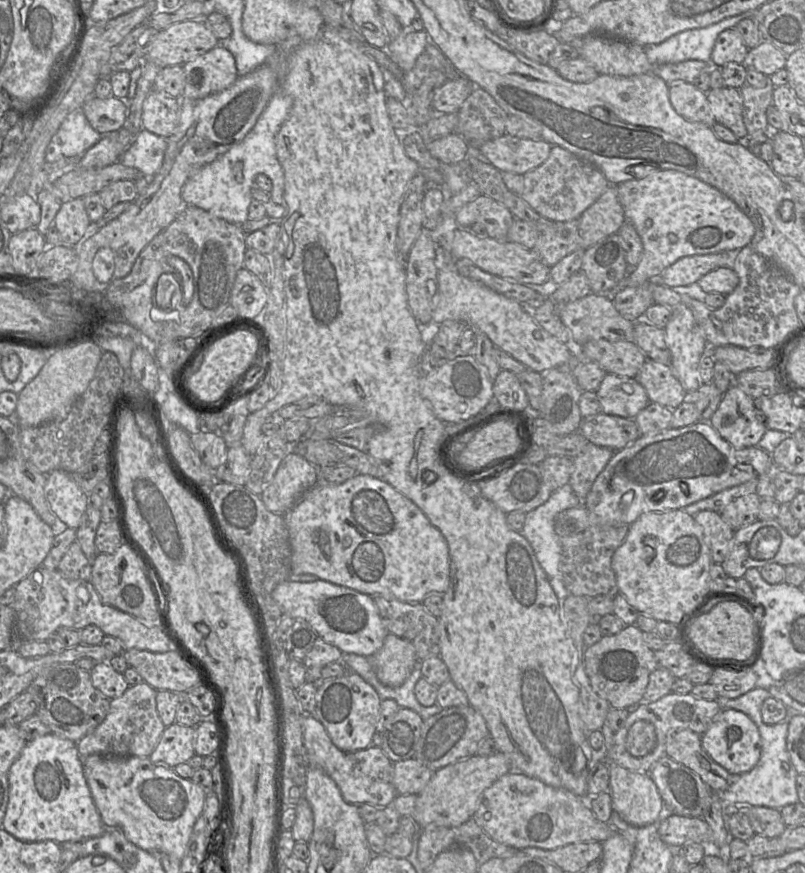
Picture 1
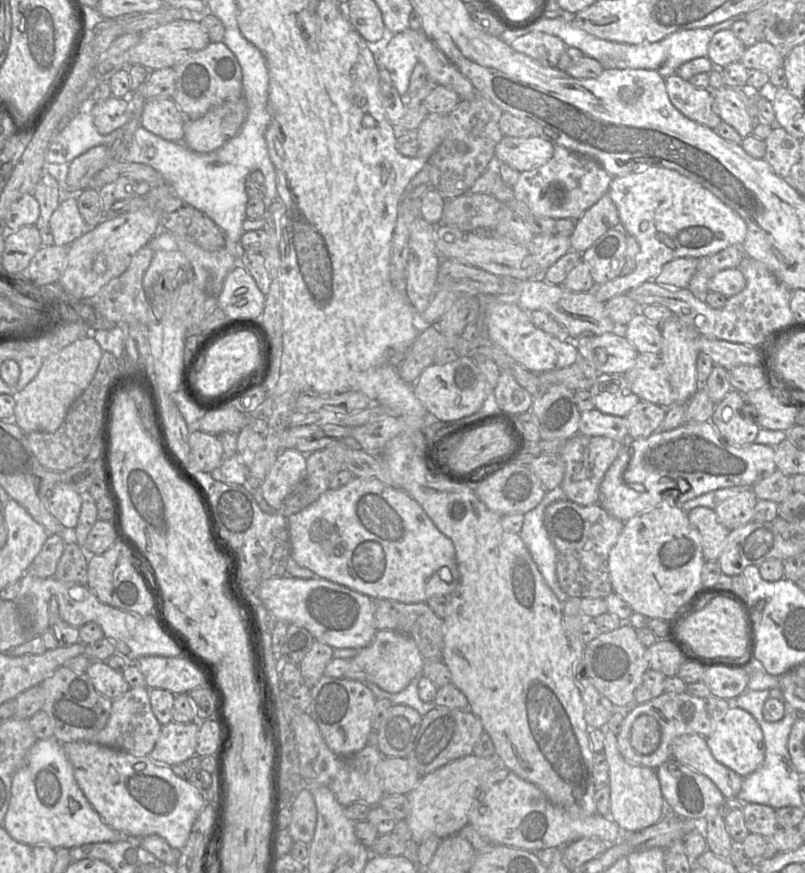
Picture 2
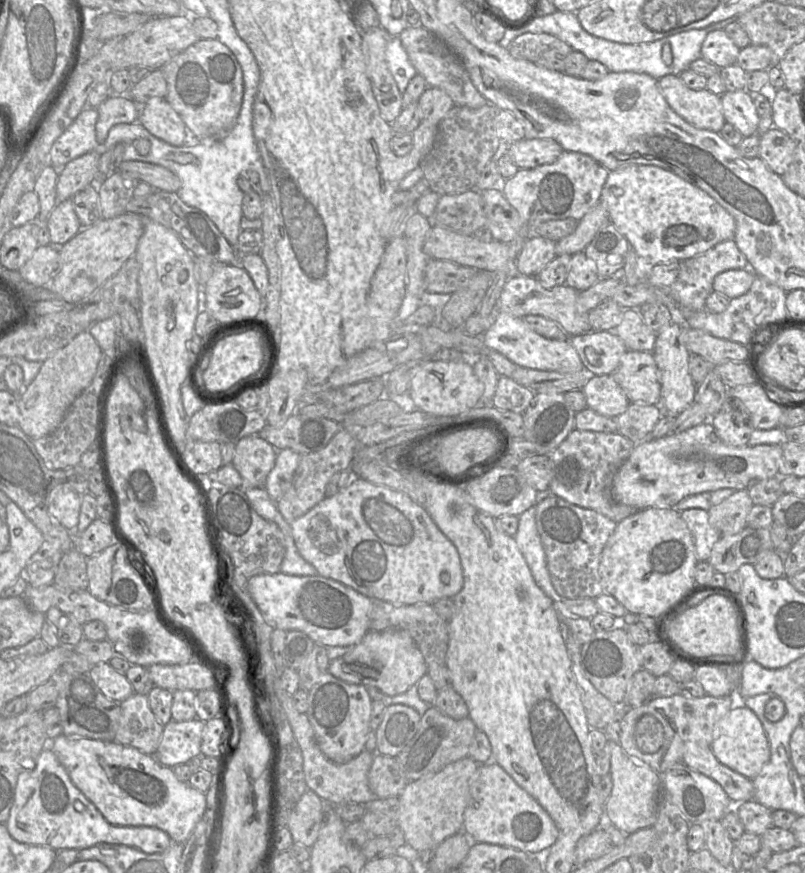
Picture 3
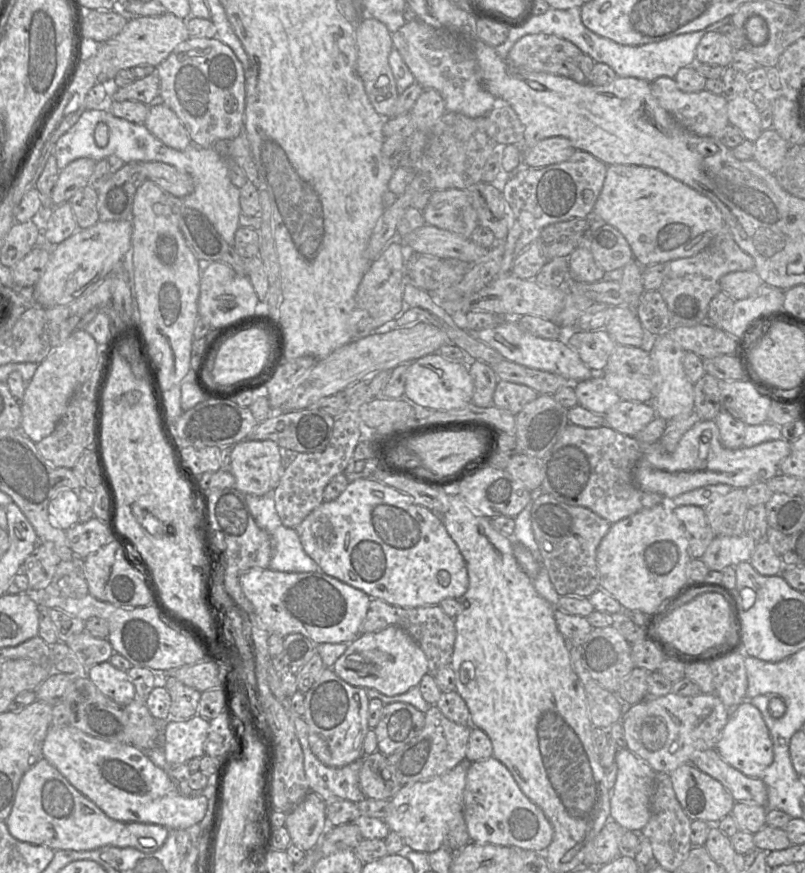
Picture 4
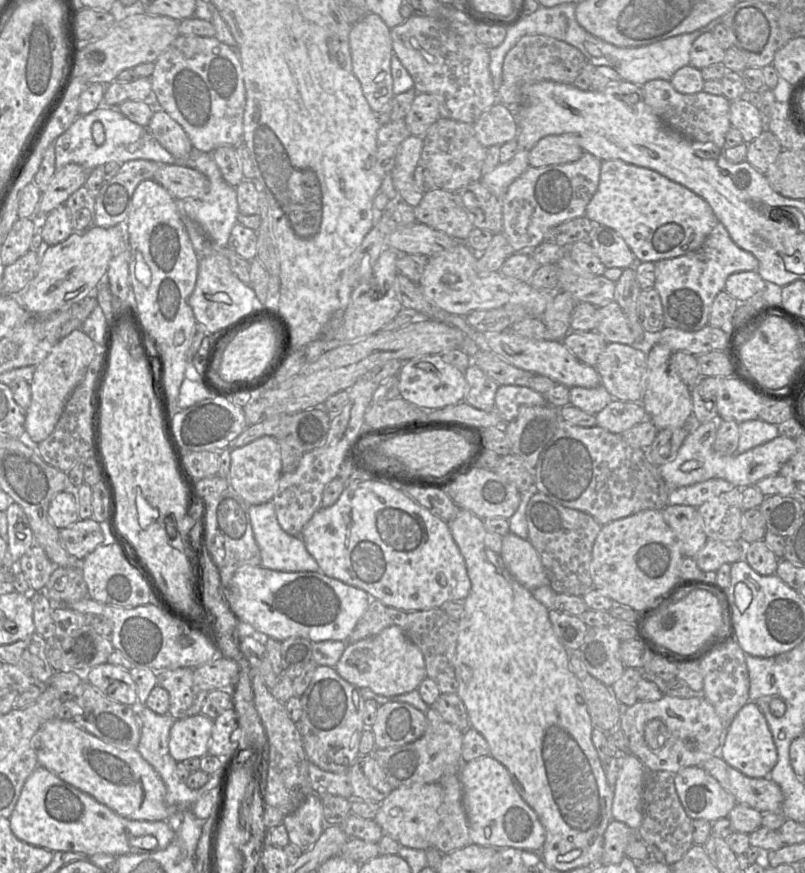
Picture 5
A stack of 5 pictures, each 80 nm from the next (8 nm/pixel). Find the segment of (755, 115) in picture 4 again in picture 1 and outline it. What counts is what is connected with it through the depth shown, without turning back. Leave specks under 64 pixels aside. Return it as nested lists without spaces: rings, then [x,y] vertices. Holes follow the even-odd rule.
[[[723,86],[710,89],[706,94],[715,121],[730,129],[738,142],[745,141],[748,137],[748,132],[742,118],[740,90]]]

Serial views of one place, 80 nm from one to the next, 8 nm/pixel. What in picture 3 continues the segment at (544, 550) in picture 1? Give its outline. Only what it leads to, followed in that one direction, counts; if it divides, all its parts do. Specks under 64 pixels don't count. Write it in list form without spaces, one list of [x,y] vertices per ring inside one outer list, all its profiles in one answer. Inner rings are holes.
[[[550,489],[537,491],[536,502],[519,515],[519,526],[514,536],[537,585],[563,609],[563,598],[555,590],[547,566],[547,558],[536,526],[537,505],[545,498],[554,495]]]

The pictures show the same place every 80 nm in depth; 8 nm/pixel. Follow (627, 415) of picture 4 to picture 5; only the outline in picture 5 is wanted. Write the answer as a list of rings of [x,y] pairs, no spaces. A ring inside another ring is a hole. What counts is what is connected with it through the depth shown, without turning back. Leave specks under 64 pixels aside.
[[[612,400],[595,415],[596,426],[621,435],[626,430],[645,421],[647,414],[642,404],[630,401]]]

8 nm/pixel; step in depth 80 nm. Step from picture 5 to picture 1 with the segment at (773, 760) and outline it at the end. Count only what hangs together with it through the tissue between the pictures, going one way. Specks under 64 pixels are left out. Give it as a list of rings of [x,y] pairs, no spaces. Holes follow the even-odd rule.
[[[723,708],[705,733],[701,745],[709,756],[732,775],[740,775],[753,769],[761,756],[761,738],[757,725],[745,713]]]

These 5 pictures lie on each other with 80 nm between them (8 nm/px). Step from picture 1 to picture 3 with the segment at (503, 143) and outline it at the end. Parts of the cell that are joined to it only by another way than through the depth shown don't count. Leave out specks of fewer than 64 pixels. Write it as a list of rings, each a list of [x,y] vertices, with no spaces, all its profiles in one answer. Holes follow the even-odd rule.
[[[524,138],[509,144],[506,154],[519,169],[533,169],[555,162],[563,151],[553,139]]]

